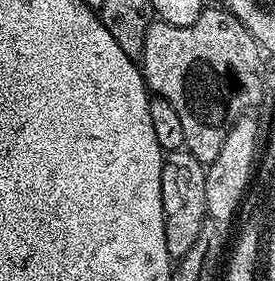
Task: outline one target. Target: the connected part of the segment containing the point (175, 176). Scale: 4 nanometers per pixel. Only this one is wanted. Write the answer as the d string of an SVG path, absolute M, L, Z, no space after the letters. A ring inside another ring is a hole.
M188 150L167 151L162 160L160 173L160 193L164 205L164 241L168 244L171 260L177 261L192 249L200 229L208 221L206 202L204 201L204 181L206 167Z

